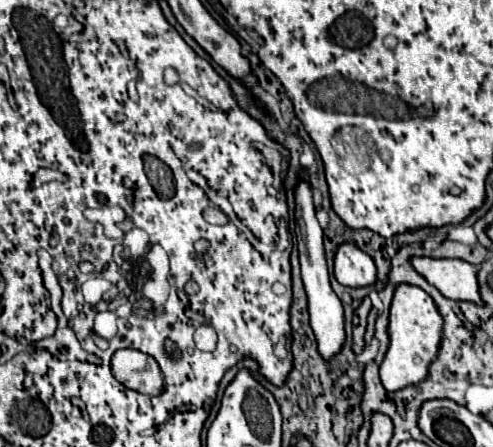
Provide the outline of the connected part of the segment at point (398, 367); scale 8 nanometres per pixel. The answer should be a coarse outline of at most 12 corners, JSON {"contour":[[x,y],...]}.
{"contour":[[395,287],[389,349],[379,365],[393,393],[427,377],[443,319],[419,287]]}

